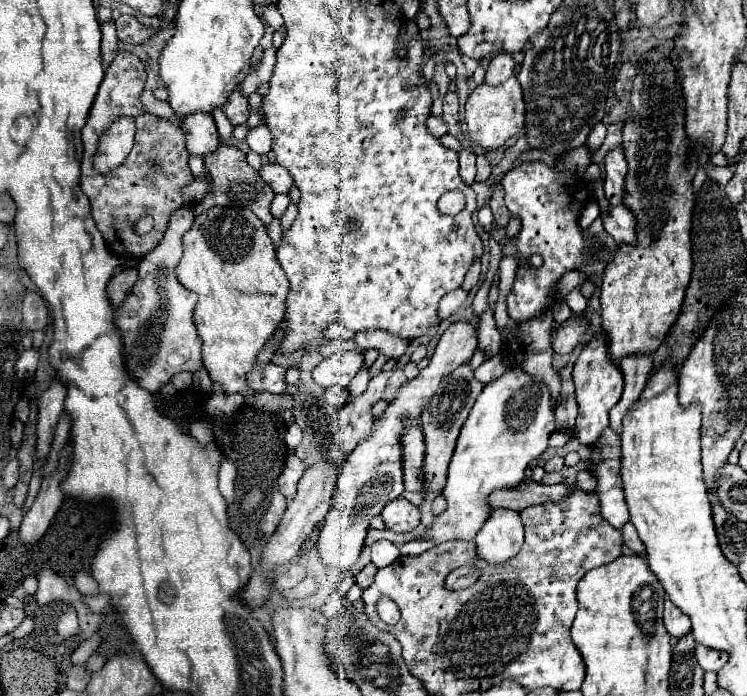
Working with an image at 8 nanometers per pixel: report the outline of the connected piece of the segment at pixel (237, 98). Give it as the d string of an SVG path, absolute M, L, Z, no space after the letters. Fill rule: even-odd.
M237 87L233 89L231 97L227 97L227 105L223 107L227 119L233 123L233 125L243 125L249 117L249 103L247 103L247 97L245 93Z

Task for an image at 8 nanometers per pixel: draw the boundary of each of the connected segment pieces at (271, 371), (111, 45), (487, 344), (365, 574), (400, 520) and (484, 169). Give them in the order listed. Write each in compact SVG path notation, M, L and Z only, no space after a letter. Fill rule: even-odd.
M255 365L247 375L249 391L267 391L267 393L283 393L285 383L285 369L279 365Z
M103 21L101 25L101 31L103 31L103 43L101 43L101 49L103 49L103 65L109 67L111 61L115 59L115 53L117 53L117 35L115 35L115 25L113 21Z
M485 311L481 315L477 335L479 335L479 349L485 355L485 359L491 359L493 355L497 355L501 351L503 343L501 343L501 335L499 335L499 331L495 327L493 311Z
M369 563L365 569L361 569L357 575L355 575L355 583L361 587L361 589L367 589L371 583L373 583L373 577L377 573L377 567L373 563Z
M399 497L399 499L391 501L389 505L385 505L381 517L383 517L385 525L397 533L407 533L421 523L419 509L415 505L411 505L405 497Z
M479 155L477 157L477 177L475 177L475 181L487 181L489 175L491 175L489 159L485 155Z

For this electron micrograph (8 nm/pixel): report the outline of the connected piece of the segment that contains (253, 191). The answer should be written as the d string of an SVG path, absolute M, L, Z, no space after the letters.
M221 143L211 155L205 155L203 161L205 161L205 169L211 177L213 187L197 207L201 207L203 211L207 211L211 207L217 207L217 205L219 207L249 207L263 221L263 225L269 225L273 221L273 215L269 213L269 205L271 205L275 195L271 193L269 185L259 177L259 171L255 171L245 161L243 151L239 151L237 147Z

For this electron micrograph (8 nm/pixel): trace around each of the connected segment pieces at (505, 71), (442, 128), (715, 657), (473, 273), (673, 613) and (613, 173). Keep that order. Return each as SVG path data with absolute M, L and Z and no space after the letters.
M497 53L491 63L489 69L485 73L485 83L489 85L499 85L503 81L507 81L507 77L513 77L519 73L519 63L513 59L511 53Z
M433 115L427 119L427 129L429 129L429 133L431 133L433 137L437 137L437 139L449 133L447 123L445 123L441 117L433 117Z
M699 643L695 647L695 655L697 655L699 665L705 671L715 671L717 673L727 663L727 653L719 653L717 649L707 649L705 645L699 645Z
M475 261L475 263L471 265L471 269L467 271L465 281L463 281L463 285L461 285L465 291L469 291L471 287L475 287L475 285L477 285L477 281L479 281L479 271L481 271L481 263L479 263L479 261Z
M665 599L665 627L669 635L673 637L683 637L691 631L691 621L685 613L681 613L669 599Z
M615 147L605 157L605 197L611 205L619 205L625 197L627 161L621 147Z

